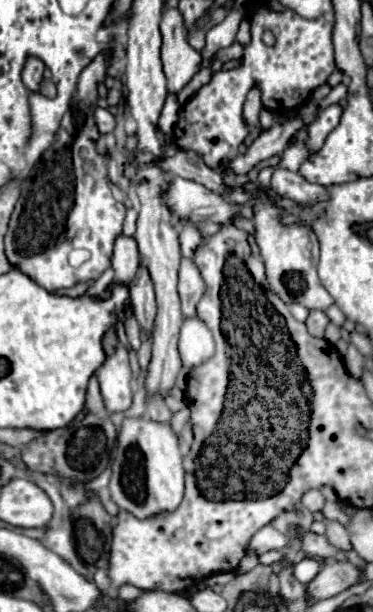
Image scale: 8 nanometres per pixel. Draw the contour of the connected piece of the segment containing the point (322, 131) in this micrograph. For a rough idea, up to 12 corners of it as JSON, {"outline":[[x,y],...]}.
{"outline":[[328,106],[308,128],[310,154],[322,148],[338,126],[342,108]]}

